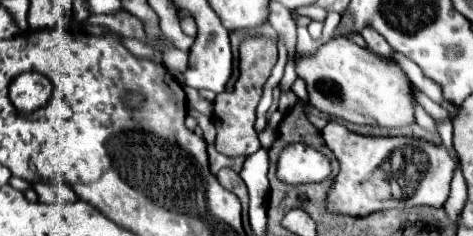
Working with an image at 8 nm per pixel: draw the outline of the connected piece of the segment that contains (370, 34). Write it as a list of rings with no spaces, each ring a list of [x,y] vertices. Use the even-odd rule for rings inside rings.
[[[370,26],[365,27],[360,34],[366,41],[368,47],[374,52],[380,52],[380,54],[384,54],[384,56],[388,56],[388,58],[390,58],[390,54],[394,52],[394,50],[390,48],[390,44],[386,44],[384,38]]]

